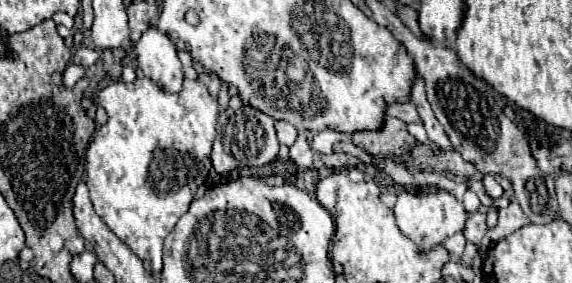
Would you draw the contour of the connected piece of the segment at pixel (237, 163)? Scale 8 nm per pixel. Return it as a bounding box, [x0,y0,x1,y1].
[212,105,278,175]

